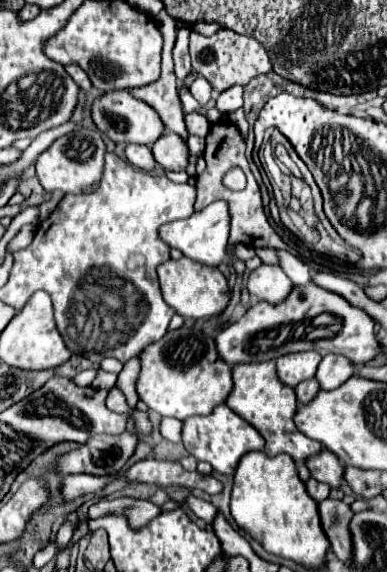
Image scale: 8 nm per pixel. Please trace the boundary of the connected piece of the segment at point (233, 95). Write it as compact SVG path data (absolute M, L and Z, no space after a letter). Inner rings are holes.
M233 85L233 87L225 89L225 91L221 91L217 95L217 109L221 113L231 113L231 111L239 109L243 105L241 95L243 95L243 87L241 85Z

